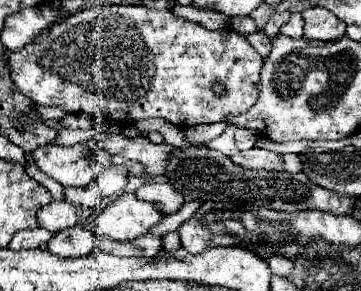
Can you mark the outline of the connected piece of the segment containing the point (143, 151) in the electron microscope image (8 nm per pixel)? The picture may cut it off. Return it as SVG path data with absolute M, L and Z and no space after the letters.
M98 134L96 142L112 156L118 154L128 160L140 162L152 178L164 174L166 158L174 150L174 146L168 146L168 144L152 144L142 134L136 138L128 138L124 134Z

